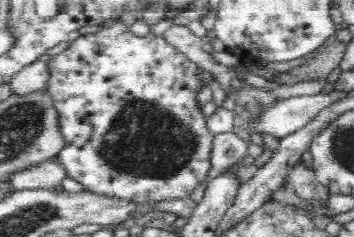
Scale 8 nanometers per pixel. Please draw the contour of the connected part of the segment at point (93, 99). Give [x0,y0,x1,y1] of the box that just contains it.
[45,23,215,209]

